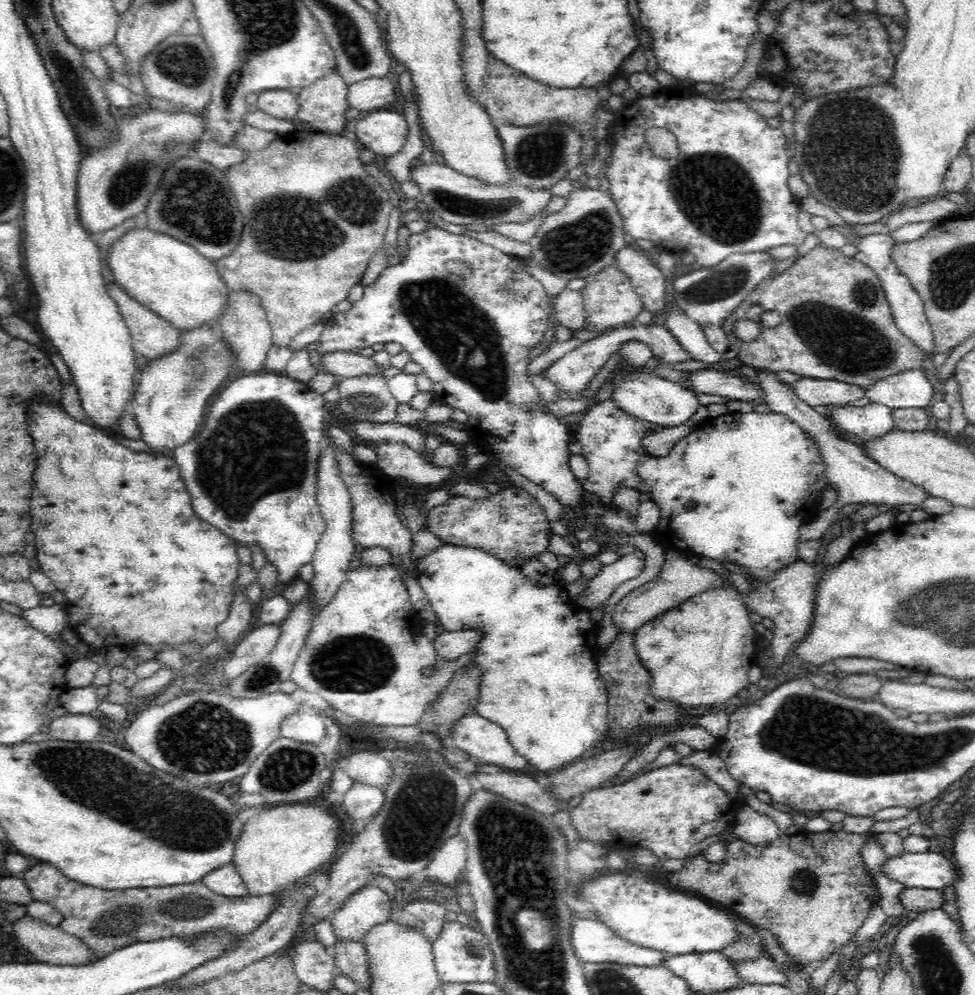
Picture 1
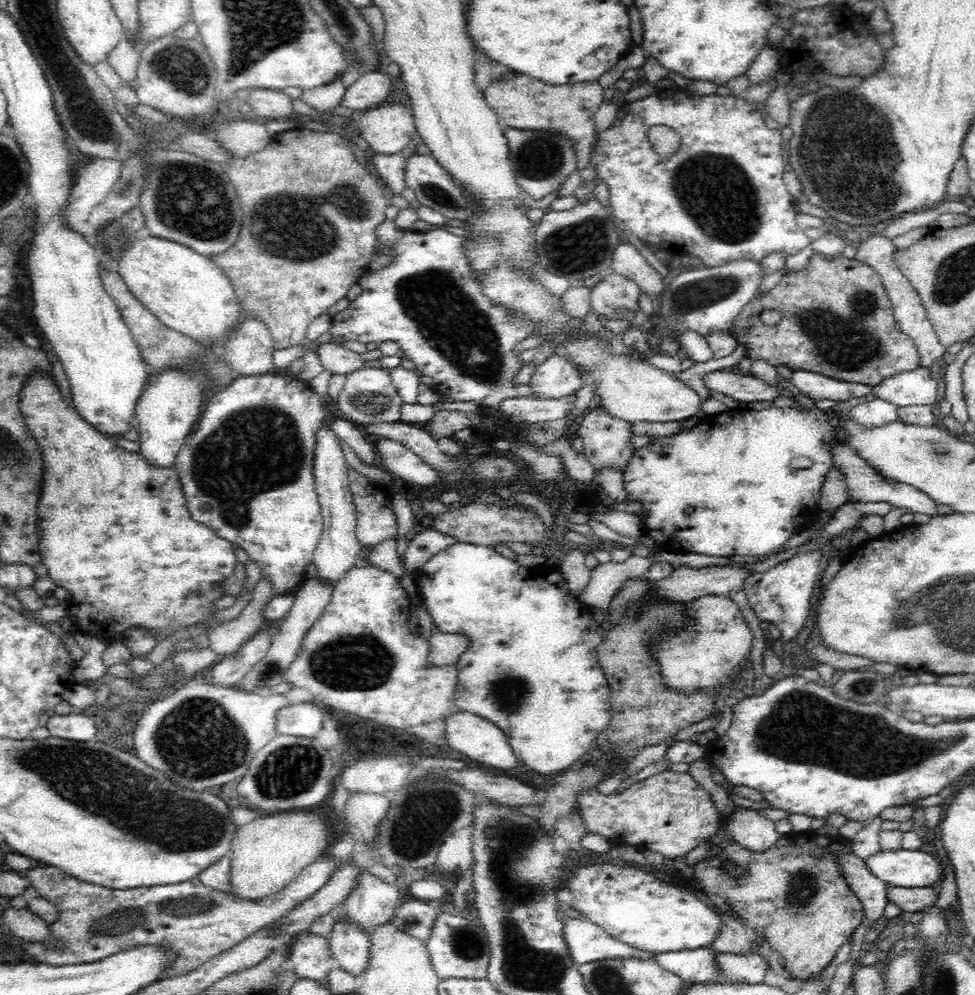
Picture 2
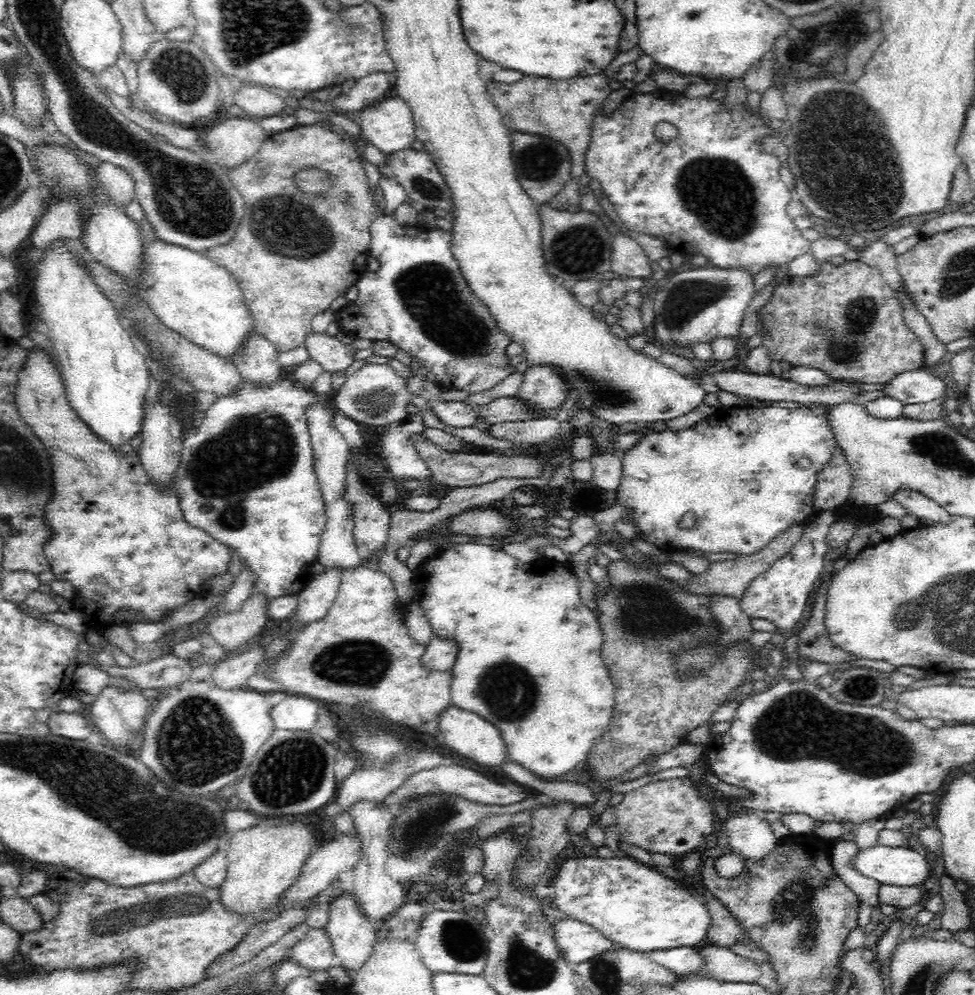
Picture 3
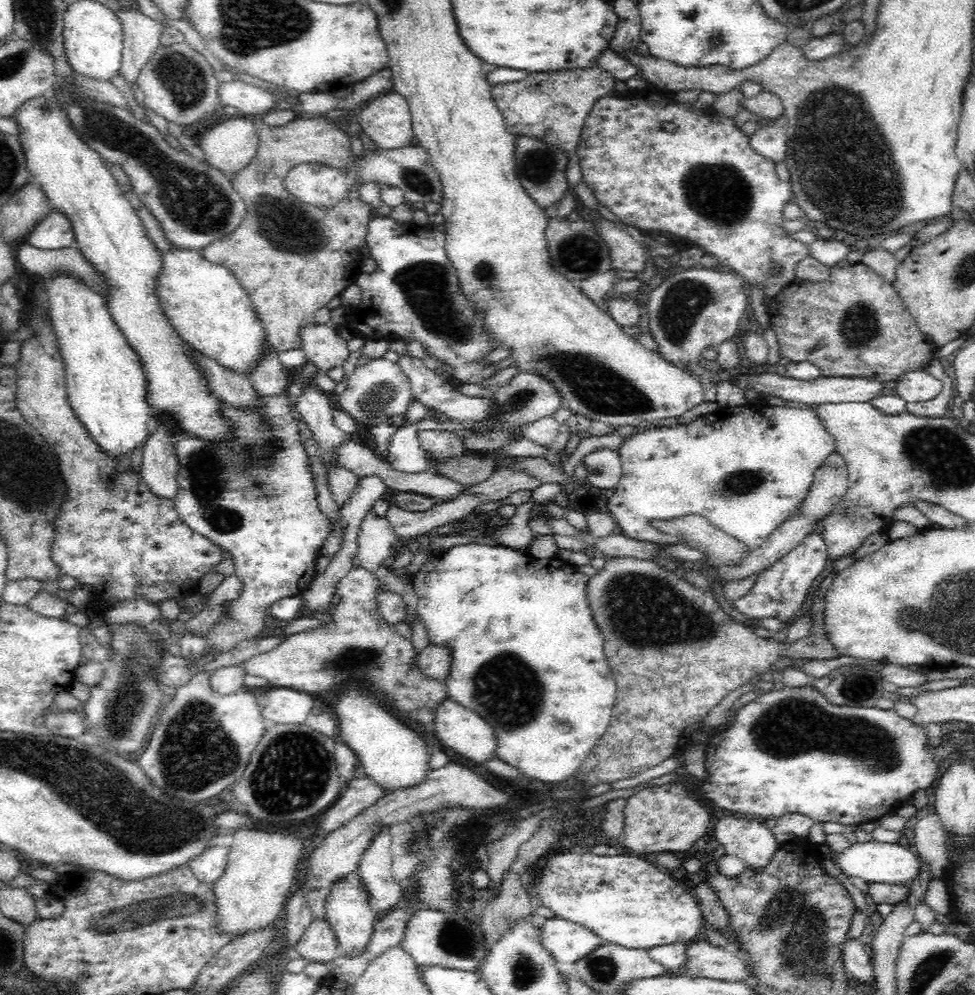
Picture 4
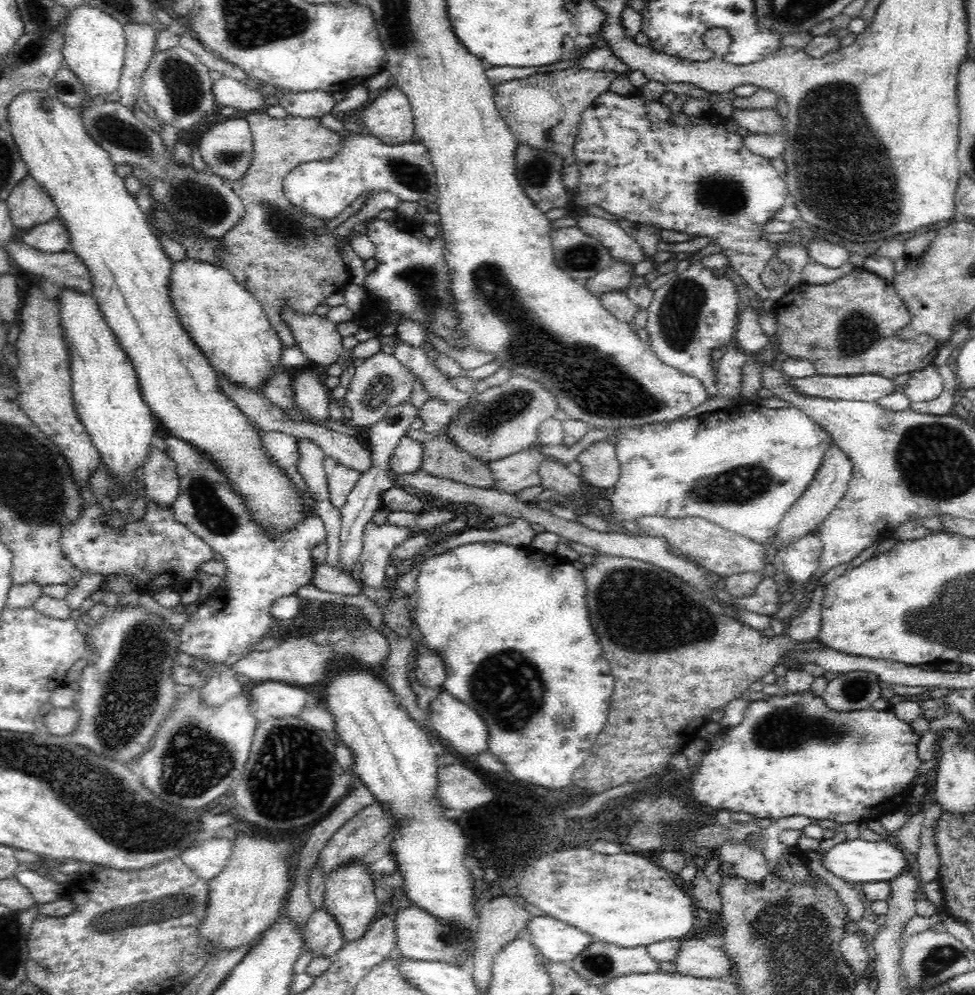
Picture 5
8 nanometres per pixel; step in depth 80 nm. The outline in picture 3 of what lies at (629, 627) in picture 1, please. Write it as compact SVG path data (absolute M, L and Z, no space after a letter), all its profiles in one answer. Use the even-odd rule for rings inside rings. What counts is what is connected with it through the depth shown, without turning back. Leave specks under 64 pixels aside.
M792 524L790 528L778 532L770 542L750 555L740 555L736 560L726 560L723 562L710 563L710 568L701 575L694 575L689 581L682 582L683 588L692 594L719 594L720 596L733 596L742 598L746 587L759 575L773 568L780 558L789 554L790 549L802 538L803 526Z

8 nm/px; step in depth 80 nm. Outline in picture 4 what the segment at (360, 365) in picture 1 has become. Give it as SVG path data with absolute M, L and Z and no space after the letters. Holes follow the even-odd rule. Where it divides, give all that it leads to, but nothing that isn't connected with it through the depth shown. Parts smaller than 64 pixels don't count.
M312 322L301 327L298 335L308 363L320 371L343 366L349 356L347 342L339 335L338 327Z

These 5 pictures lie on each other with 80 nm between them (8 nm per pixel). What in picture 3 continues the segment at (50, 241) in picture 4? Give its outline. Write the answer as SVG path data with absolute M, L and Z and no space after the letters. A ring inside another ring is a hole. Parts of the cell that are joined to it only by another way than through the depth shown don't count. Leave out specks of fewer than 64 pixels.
M76 199L58 201L36 222L30 233L32 246L46 248L54 241L77 242L82 236L82 209Z

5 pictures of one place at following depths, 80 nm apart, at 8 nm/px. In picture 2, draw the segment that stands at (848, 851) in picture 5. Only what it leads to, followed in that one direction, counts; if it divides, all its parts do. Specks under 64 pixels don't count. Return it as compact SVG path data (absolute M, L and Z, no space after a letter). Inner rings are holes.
M880 848L876 854L872 854L872 856L868 856L866 860L862 861L866 863L866 869L876 878L882 880L887 885L901 888L929 887L930 884L934 884L940 878L940 872L942 872L936 857L932 857L932 855L920 849L908 850L900 848L900 850L882 850Z

